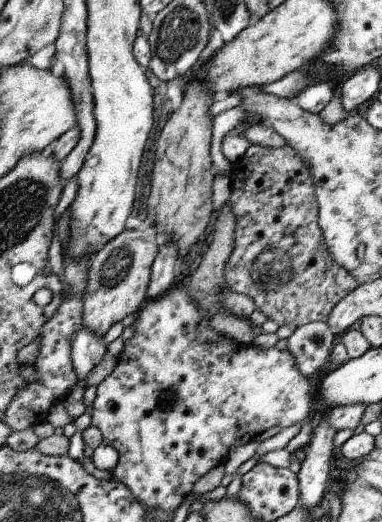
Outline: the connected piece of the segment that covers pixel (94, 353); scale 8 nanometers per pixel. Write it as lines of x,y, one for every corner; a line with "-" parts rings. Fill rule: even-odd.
84,326
75,334
72,341
74,372
78,374
78,380
84,381
88,372
95,368
108,354
104,344
104,337
96,336
92,330

